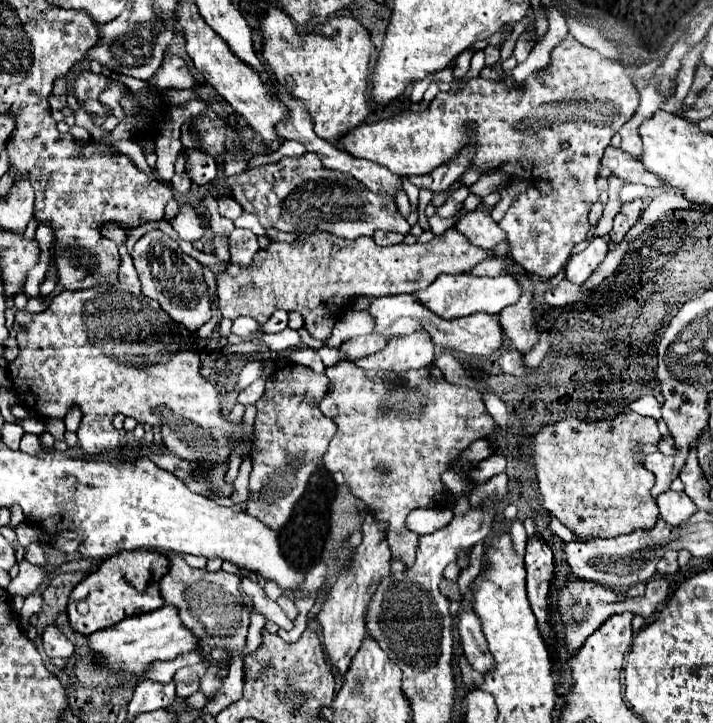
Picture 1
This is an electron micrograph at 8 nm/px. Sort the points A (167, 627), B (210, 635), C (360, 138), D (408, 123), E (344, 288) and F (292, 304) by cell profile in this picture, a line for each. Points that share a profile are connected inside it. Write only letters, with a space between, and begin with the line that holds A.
A
B
C D
E F

